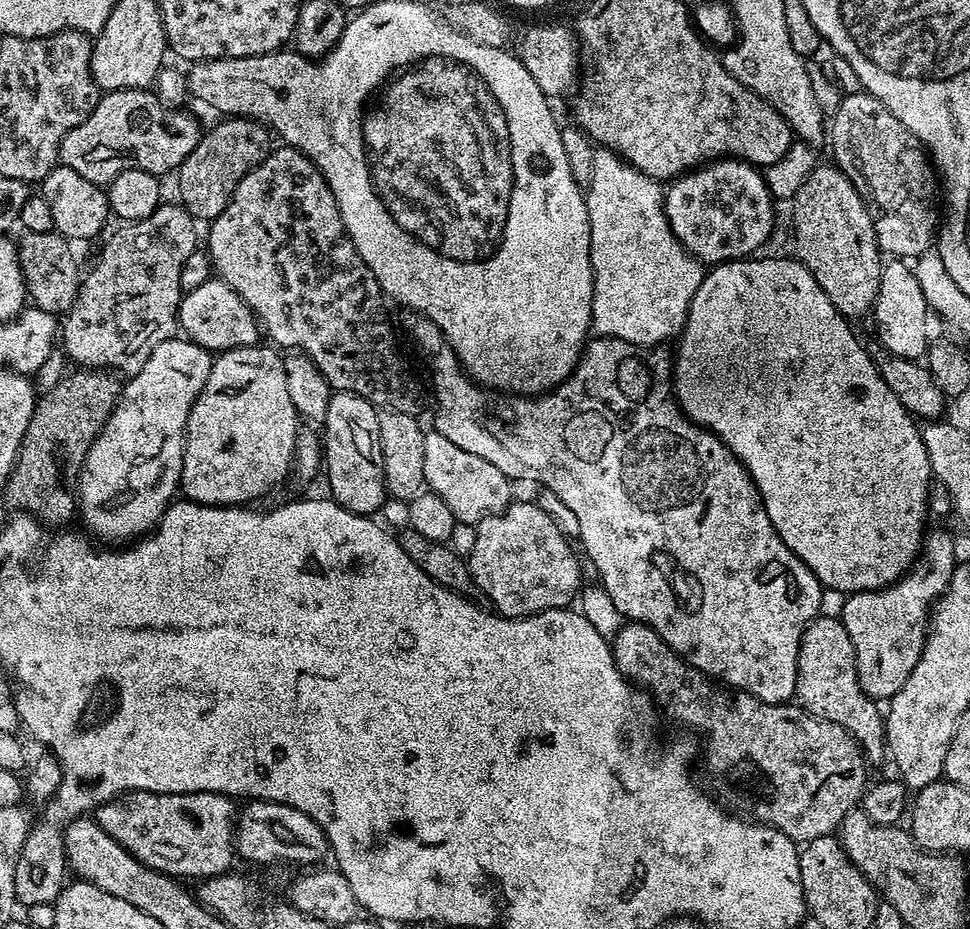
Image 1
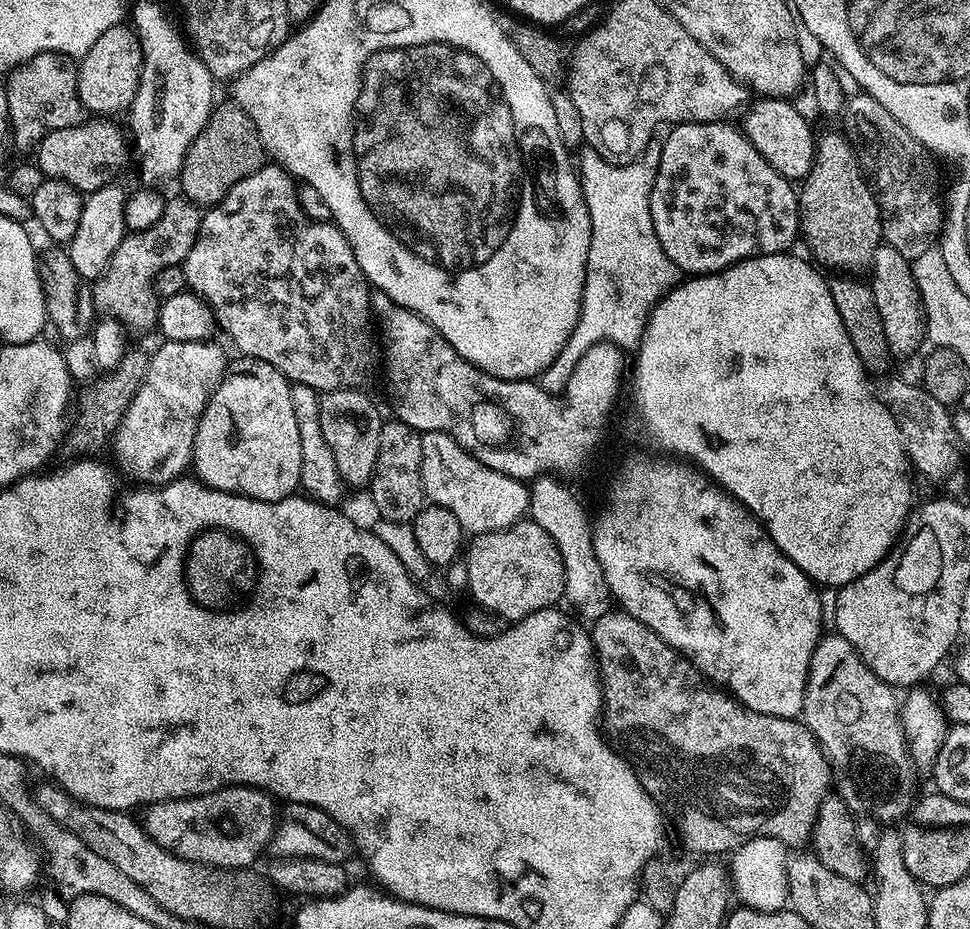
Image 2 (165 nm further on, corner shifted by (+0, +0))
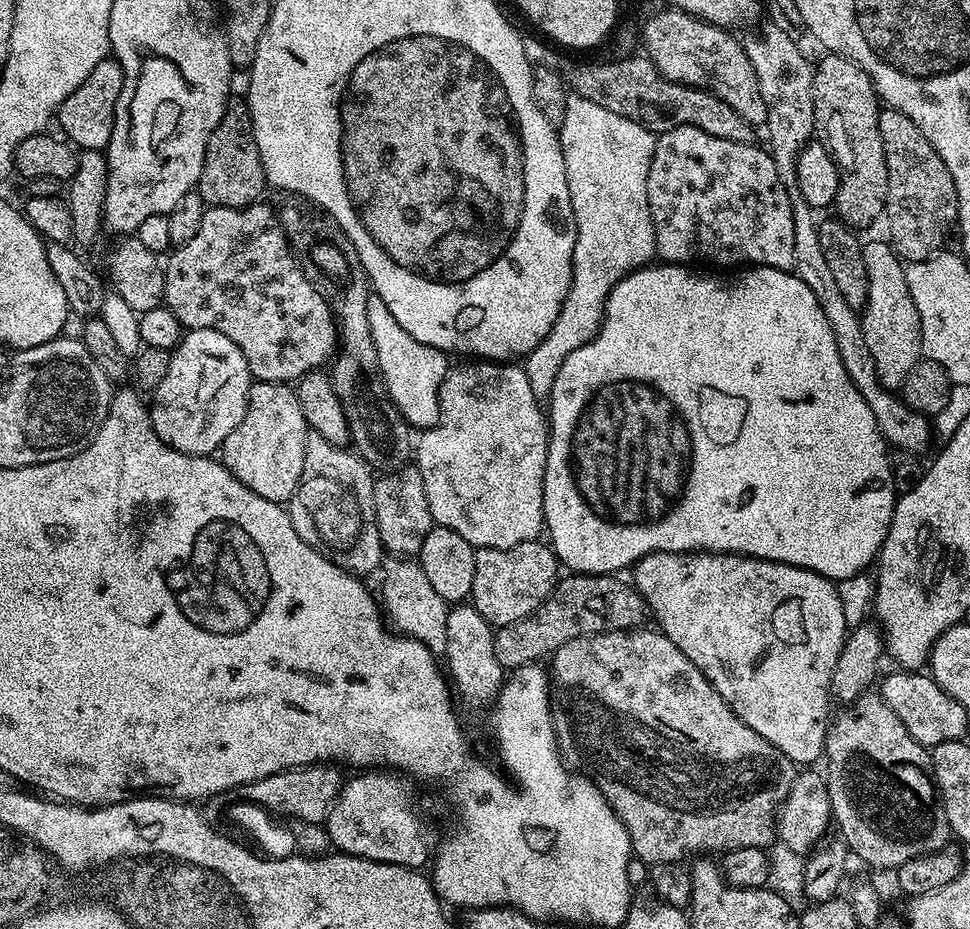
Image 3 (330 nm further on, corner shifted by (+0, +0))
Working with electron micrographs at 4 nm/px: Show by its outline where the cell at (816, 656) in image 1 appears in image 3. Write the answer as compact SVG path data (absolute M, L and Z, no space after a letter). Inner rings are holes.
M869 690L860 696L851 704L841 707L841 712L831 717L826 742L824 743L823 759L828 760L828 772L826 779L828 782L828 797L832 803L832 818L835 827L840 827L839 835L844 844L847 845L847 851L857 856L860 860L865 860L872 868L889 868L895 870L900 868L906 862L910 862L916 856L929 856L932 852L940 852L943 848L949 847L950 833L948 823L946 822L946 810L940 804L940 793L936 790L936 782L932 779L932 754L929 749L923 748L914 738L910 738L910 730L902 726L902 718L886 706L886 702L875 691Z

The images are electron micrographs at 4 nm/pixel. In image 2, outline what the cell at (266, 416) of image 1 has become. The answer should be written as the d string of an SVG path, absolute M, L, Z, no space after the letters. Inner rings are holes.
M249 356L231 361L230 368L236 373L225 375L210 398L198 430L194 434L194 450L191 467L201 484L223 492L248 496L251 500L285 500L300 488L302 474L302 441L298 438L298 421L294 418L292 384L274 366Z

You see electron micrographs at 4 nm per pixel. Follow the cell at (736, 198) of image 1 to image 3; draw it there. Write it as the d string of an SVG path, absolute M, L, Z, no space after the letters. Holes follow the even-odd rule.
M678 126L669 132L659 133L656 149L650 162L650 174L646 178L646 194L650 206L650 218L654 222L656 235L656 255L661 261L669 264L692 266L695 260L705 260L708 264L721 264L721 269L728 270L731 264L740 266L759 266L777 268L783 272L791 272L794 266L794 214L792 203L786 194L786 186L782 186L782 178L778 174L778 166L774 166L772 153L763 147L756 148L755 143L739 144L726 142L726 138L714 138L714 134L706 134L706 130L698 130L694 126Z

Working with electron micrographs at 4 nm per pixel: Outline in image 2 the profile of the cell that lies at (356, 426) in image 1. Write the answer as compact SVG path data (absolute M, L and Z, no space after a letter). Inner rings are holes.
M339 388L325 392L320 396L320 421L326 446L330 446L334 462L338 462L340 477L345 485L367 485L378 462L378 438L382 423L375 402L360 388Z

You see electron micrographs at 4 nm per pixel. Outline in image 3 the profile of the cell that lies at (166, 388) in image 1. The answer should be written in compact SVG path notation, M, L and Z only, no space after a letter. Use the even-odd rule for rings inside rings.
M193 328L181 335L179 344L170 352L170 366L166 369L166 378L158 382L151 393L150 415L154 434L162 438L166 446L191 456L212 456L223 449L226 438L230 438L230 430L242 422L248 405L248 391L254 383L252 371L246 366L246 358L242 358L242 350L226 338L226 334L218 334L218 330Z

